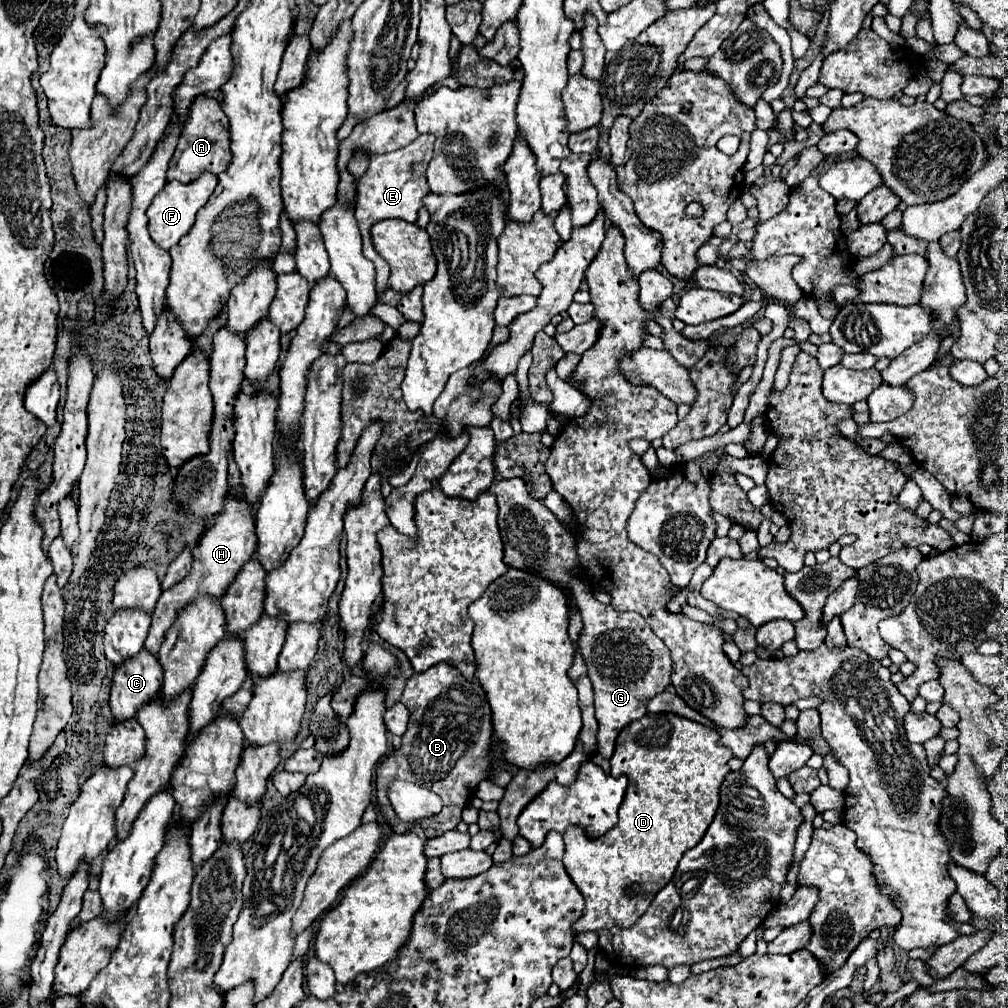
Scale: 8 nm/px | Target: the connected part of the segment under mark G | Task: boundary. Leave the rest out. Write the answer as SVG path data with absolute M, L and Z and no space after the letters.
M578 578L572 580L570 592L574 600L578 602L578 610L584 622L582 634L578 636L578 650L584 656L584 662L588 666L588 676L594 686L594 704L596 704L596 718L598 718L598 752L604 758L610 758L614 752L614 744L618 734L632 722L640 720L646 714L646 702L664 692L670 684L670 672L672 672L672 656L668 652L668 646L648 628L648 622L638 612L618 612L602 602L598 602L594 596L590 596L590 590L586 584L582 584Z

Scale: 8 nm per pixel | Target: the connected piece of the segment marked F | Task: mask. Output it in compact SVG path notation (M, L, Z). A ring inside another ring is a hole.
M202 174L198 180L190 182L190 184L182 184L182 182L166 182L164 190L154 198L154 202L148 208L148 228L150 228L150 236L152 240L162 248L162 250L170 250L172 246L176 246L180 242L180 238L192 228L196 212L206 204L206 200L210 198L210 194L216 188L216 176L214 174Z

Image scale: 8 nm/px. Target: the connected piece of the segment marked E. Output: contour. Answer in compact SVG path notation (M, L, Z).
M420 134L412 144L404 146L404 148L398 148L398 150L386 152L386 154L372 154L368 170L358 180L354 218L356 218L356 224L358 224L362 240L364 240L364 256L368 260L372 260L376 266L378 294L384 292L388 286L388 264L378 254L374 254L374 246L370 240L370 228L372 228L372 224L376 224L384 218L404 218L408 222L416 222L418 210L422 208L422 198L430 192L424 172L432 158L432 146L434 146L434 136Z

